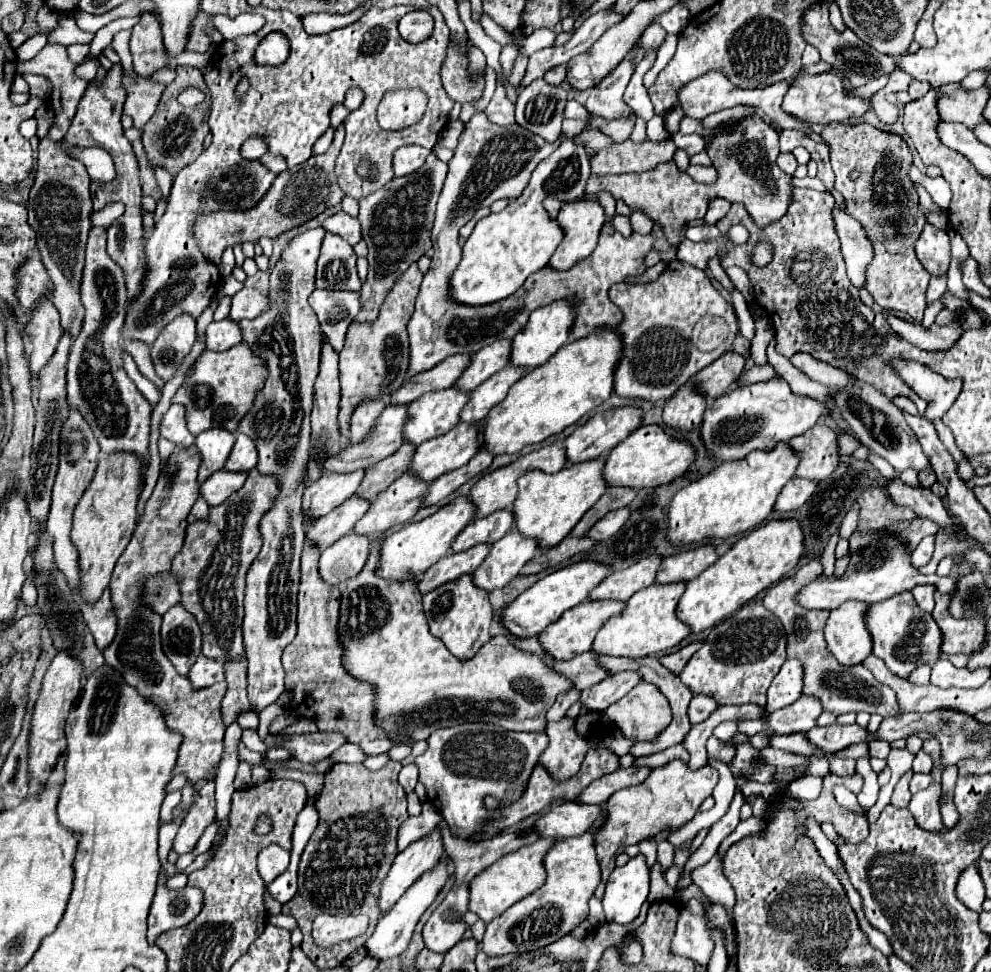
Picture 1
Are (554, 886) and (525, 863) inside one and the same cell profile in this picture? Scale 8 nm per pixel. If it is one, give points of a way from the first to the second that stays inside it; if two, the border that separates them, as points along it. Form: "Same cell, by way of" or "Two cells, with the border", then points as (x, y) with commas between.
Two cells, with the border (514, 905), (517, 901), (525, 899), (525, 897), (528, 897), (531, 893), (545, 885), (547, 870), (545, 869), (544, 860), (558, 839)

